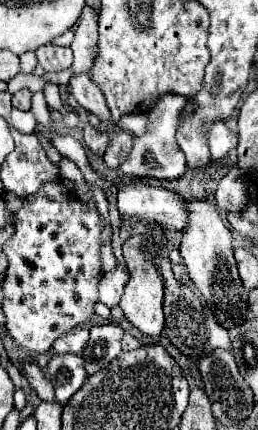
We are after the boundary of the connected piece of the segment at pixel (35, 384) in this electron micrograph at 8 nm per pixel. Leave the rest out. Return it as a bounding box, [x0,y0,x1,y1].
[22,361,56,401]

